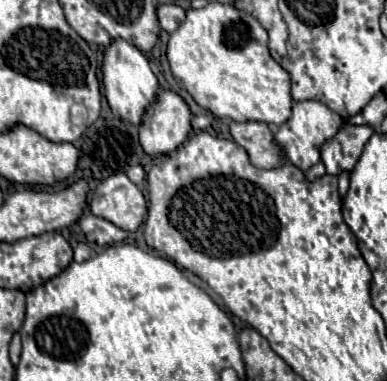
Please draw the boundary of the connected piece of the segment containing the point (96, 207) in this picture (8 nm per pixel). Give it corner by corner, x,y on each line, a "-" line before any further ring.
120,172
100,182
90,200
90,212
126,232
134,232
146,216
146,200
130,178

